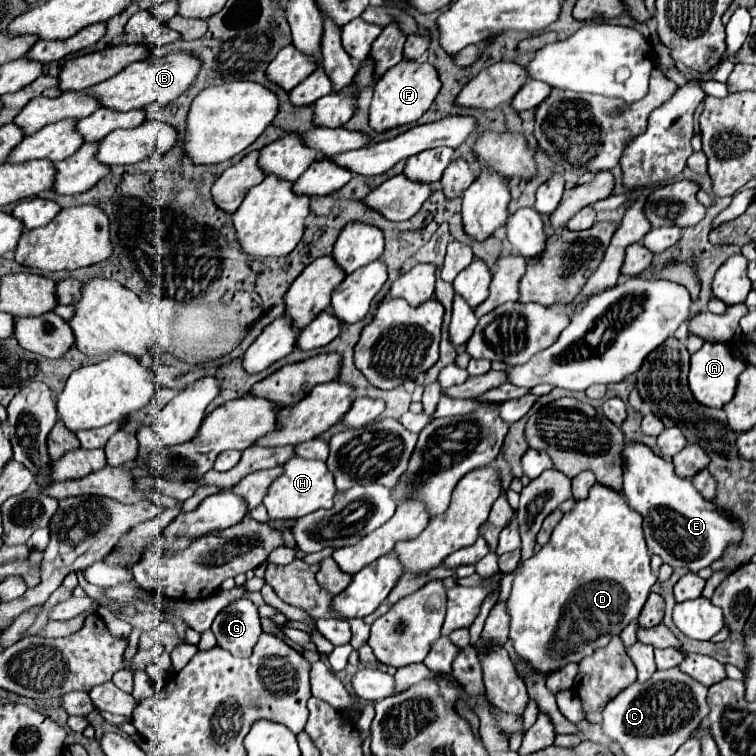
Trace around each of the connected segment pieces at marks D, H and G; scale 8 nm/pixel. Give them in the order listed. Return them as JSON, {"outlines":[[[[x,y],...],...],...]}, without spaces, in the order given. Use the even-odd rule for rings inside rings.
{"outlines":[[[[594,484],[590,488],[590,494],[586,500],[574,500],[574,506],[570,512],[566,512],[562,516],[562,520],[558,522],[558,526],[554,528],[552,536],[550,536],[550,542],[544,544],[540,548],[540,552],[536,552],[532,558],[528,558],[524,564],[522,564],[522,572],[514,578],[514,584],[512,584],[512,594],[508,598],[508,612],[510,612],[510,638],[514,640],[514,650],[516,654],[526,660],[532,668],[536,668],[538,672],[542,674],[548,674],[556,668],[562,668],[564,664],[568,662],[580,662],[584,656],[590,656],[596,648],[600,646],[606,646],[610,642],[612,636],[620,634],[632,620],[636,620],[640,616],[640,610],[650,594],[650,588],[652,584],[656,582],[656,576],[652,574],[652,568],[650,568],[650,558],[652,554],[648,552],[646,548],[646,542],[644,542],[644,532],[642,532],[642,516],[638,512],[632,512],[622,496],[622,492],[616,492],[604,484]]],[[[290,458],[282,466],[282,474],[268,486],[268,492],[264,496],[264,506],[268,510],[268,516],[272,520],[278,518],[302,518],[318,508],[330,508],[332,498],[336,494],[334,476],[328,470],[328,466],[320,460],[304,460],[304,458]]],[[[240,598],[228,604],[216,616],[212,632],[218,644],[232,656],[248,658],[258,642],[258,636],[262,634],[258,606],[248,598]]]]}

